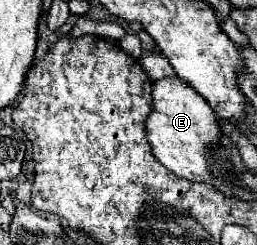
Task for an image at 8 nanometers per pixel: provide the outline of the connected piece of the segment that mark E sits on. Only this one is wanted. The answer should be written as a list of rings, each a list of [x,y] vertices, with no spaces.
[[[163,77],[153,83],[153,113],[147,115],[145,129],[151,153],[175,175],[189,181],[215,183],[219,175],[213,175],[209,145],[219,141],[219,125],[215,123],[213,109],[207,101],[191,89],[191,85],[179,81],[177,77]]]

